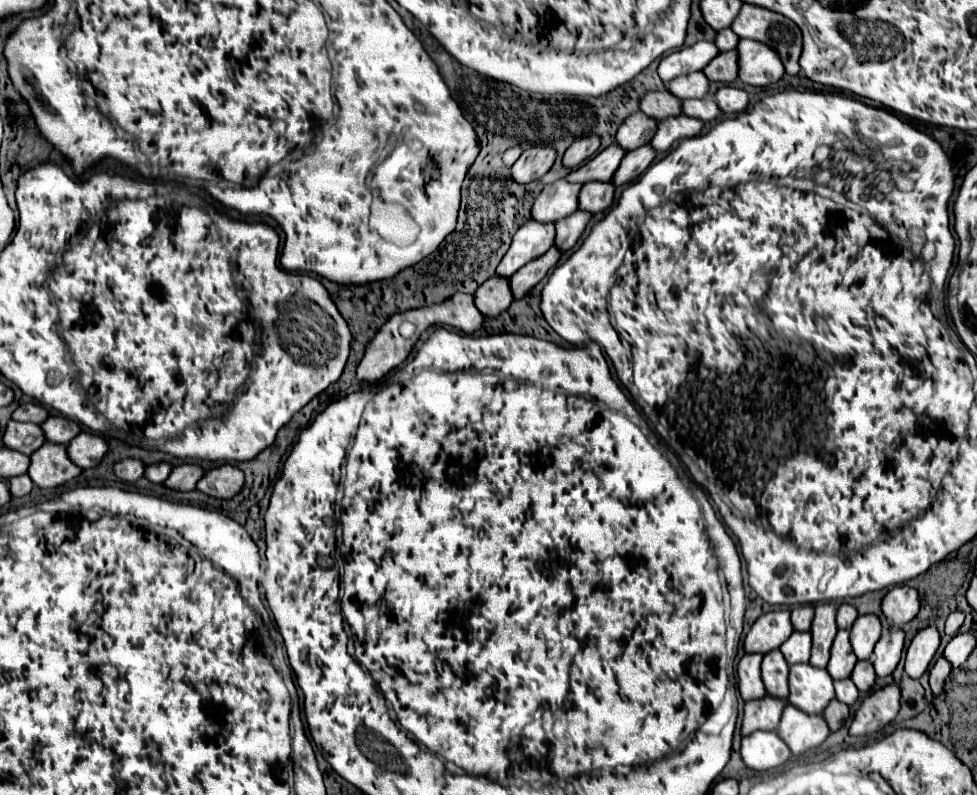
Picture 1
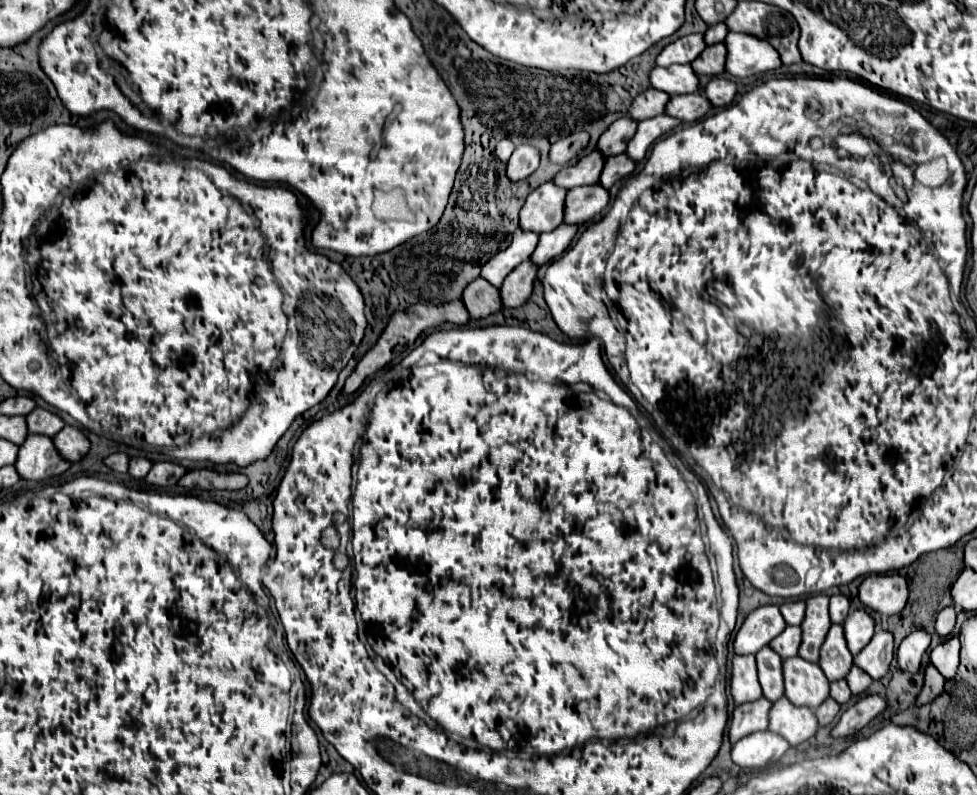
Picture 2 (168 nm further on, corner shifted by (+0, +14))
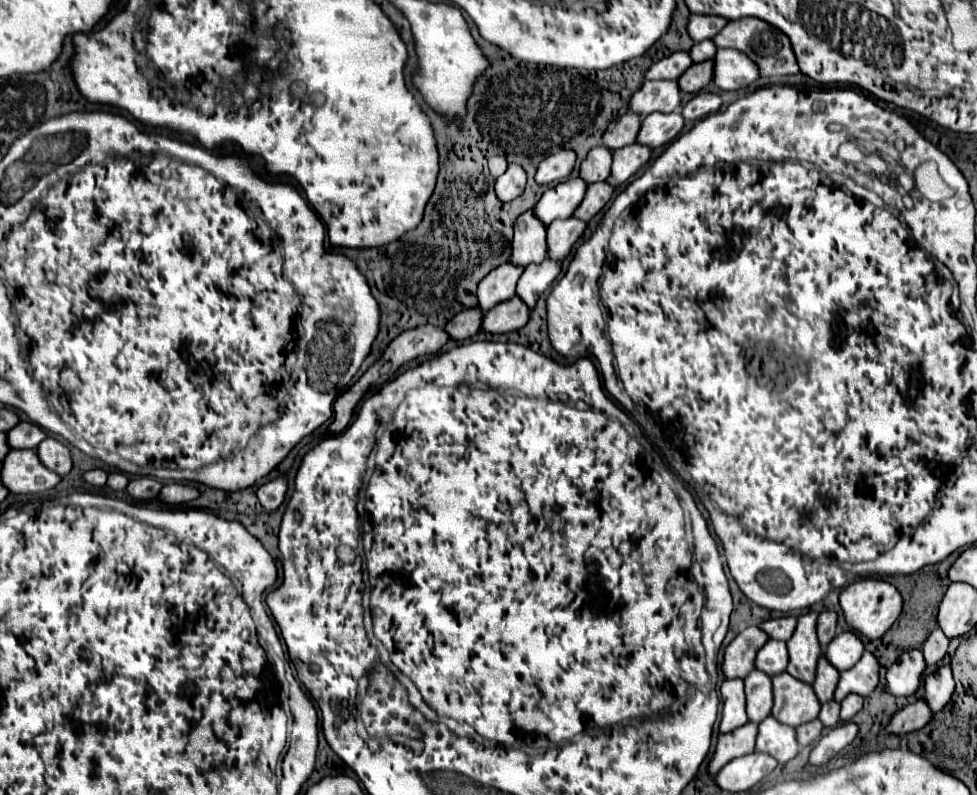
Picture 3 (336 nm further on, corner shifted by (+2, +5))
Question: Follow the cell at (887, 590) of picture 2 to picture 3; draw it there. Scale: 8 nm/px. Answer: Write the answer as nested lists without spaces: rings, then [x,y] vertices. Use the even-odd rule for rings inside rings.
[[[860,579],[860,581],[854,581],[852,585],[848,585],[840,593],[840,605],[842,605],[848,625],[856,633],[866,635],[870,639],[880,639],[892,627],[892,623],[898,619],[898,615],[902,611],[902,595],[894,585],[884,583],[882,579]]]

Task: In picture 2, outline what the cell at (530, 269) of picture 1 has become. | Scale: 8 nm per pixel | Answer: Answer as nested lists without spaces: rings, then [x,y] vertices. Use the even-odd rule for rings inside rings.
[[[526,260],[522,262],[502,284],[500,298],[504,308],[520,308],[528,302],[532,294],[532,284],[536,280],[536,266]]]

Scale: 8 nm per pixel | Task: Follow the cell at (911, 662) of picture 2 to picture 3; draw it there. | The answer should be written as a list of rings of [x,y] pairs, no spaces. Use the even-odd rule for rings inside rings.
[[[908,649],[904,651],[898,661],[886,671],[886,681],[888,681],[888,691],[892,695],[902,695],[908,697],[912,695],[918,685],[920,685],[920,677],[924,671],[926,663],[924,663],[924,655],[918,649]]]

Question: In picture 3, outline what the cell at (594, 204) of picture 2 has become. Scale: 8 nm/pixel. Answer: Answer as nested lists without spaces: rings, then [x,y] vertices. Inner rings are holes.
[[[574,215],[552,221],[548,225],[548,255],[556,261],[562,261],[570,253],[572,245],[582,237],[586,227],[588,223]]]

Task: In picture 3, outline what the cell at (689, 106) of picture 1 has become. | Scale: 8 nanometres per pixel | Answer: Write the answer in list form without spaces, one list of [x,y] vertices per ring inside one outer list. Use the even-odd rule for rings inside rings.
[[[680,111],[674,113],[652,113],[642,121],[642,129],[638,135],[638,143],[644,143],[648,147],[660,147],[664,143],[670,143],[684,127],[684,117]]]

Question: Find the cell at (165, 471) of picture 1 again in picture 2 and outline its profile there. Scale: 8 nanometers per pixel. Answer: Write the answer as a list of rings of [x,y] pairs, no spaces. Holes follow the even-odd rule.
[[[132,458],[130,466],[128,466],[128,474],[132,478],[144,478],[148,474],[150,466],[152,466],[152,462],[146,460],[146,458]]]

